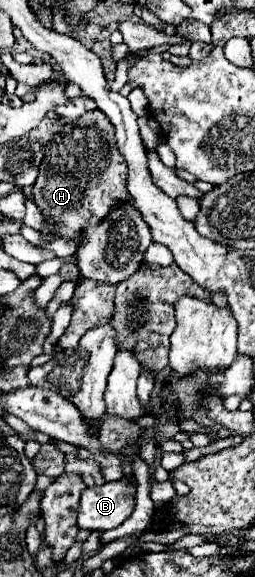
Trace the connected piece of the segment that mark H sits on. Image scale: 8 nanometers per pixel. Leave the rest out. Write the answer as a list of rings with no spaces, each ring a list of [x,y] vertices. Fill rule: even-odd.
[[[89,111],[71,125],[65,125],[43,151],[45,157],[39,167],[39,177],[31,187],[31,201],[51,225],[39,231],[45,241],[57,237],[79,241],[89,225],[101,223],[115,205],[131,201],[127,191],[127,163],[117,151],[115,127],[103,111]]]

